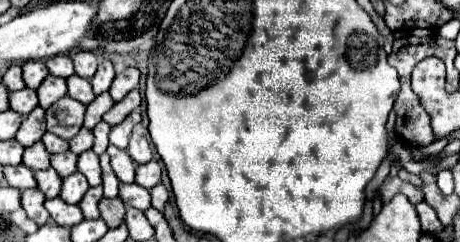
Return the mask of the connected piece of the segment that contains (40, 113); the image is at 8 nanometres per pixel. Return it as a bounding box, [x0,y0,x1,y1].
[16,107,46,147]

